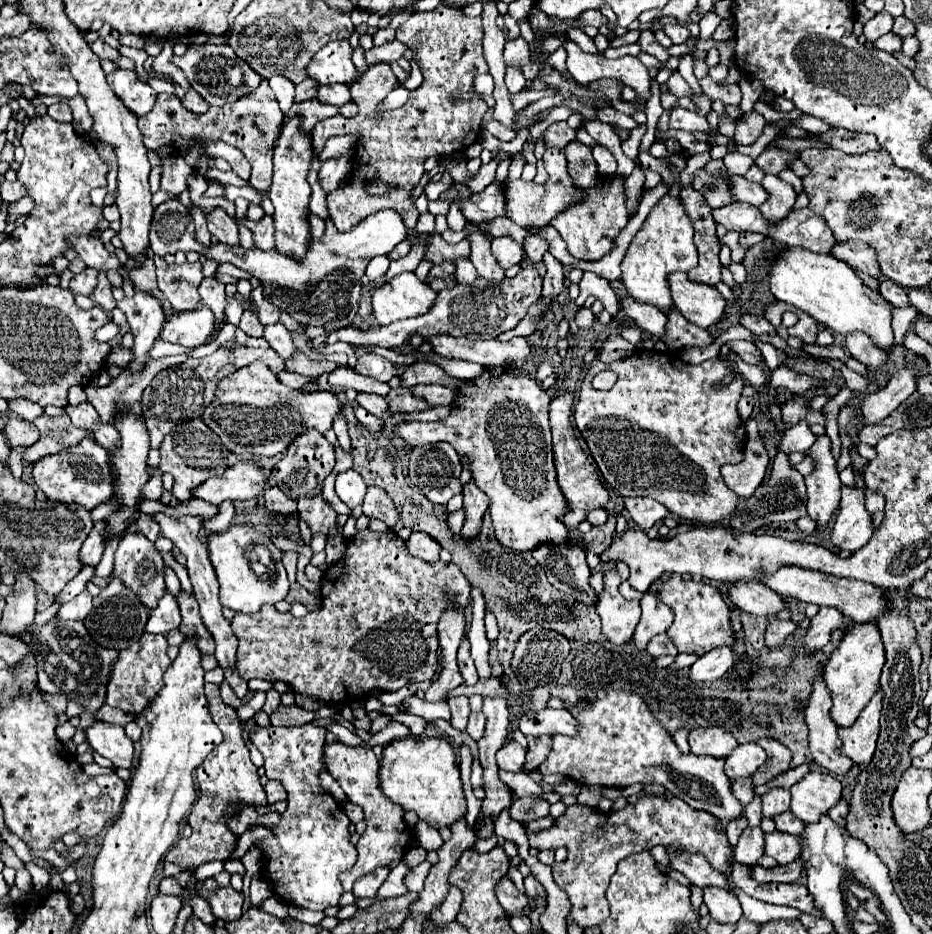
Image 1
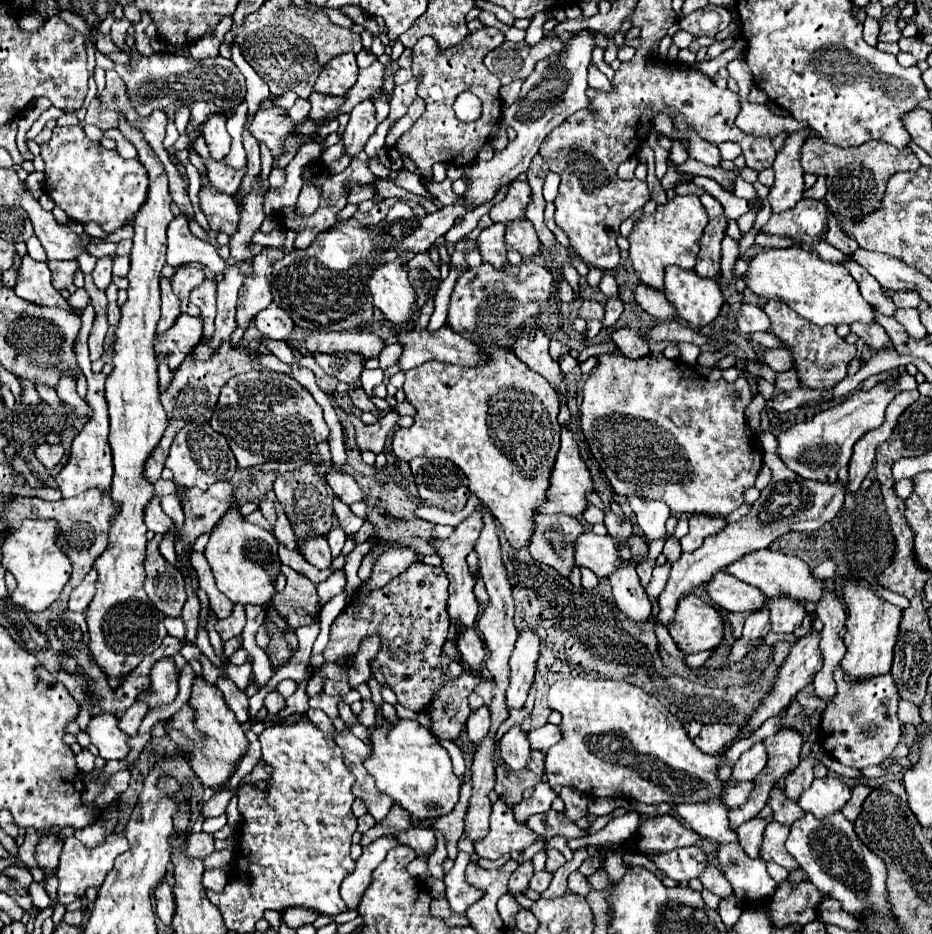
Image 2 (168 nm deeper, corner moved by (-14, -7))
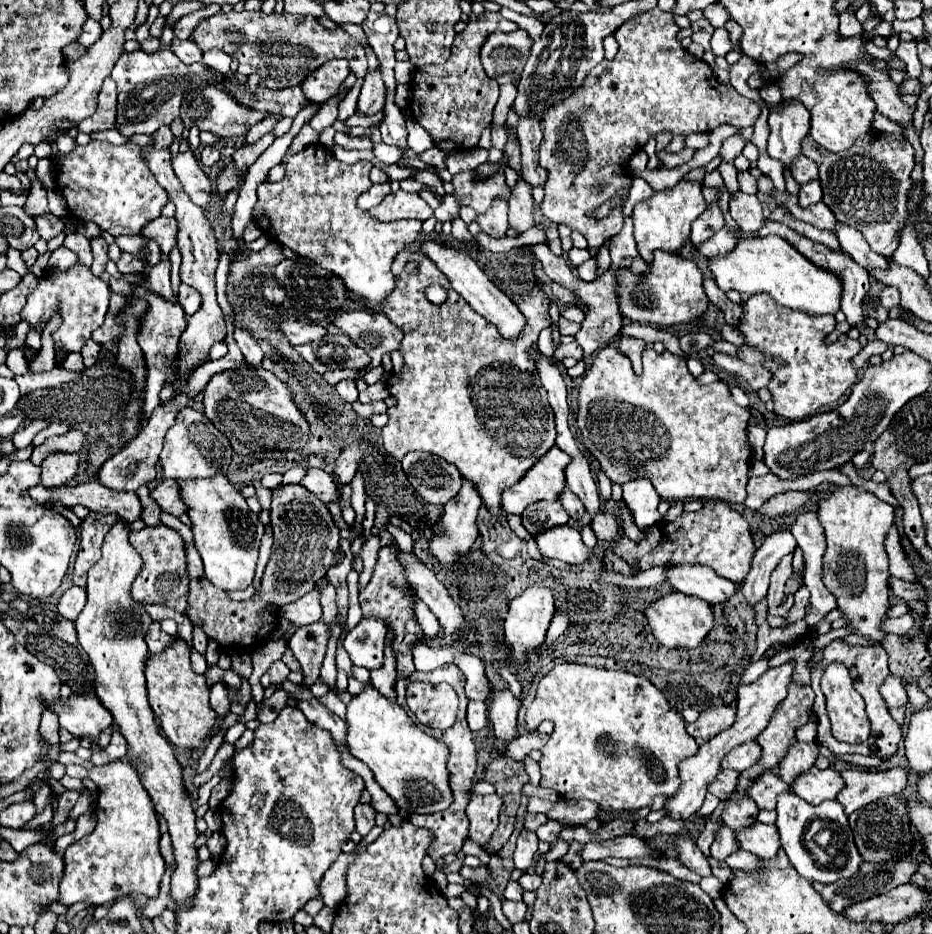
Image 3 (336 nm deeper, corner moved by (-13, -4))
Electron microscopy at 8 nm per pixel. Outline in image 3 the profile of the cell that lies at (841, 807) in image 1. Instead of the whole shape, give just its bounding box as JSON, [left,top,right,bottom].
[838,767,908,815]

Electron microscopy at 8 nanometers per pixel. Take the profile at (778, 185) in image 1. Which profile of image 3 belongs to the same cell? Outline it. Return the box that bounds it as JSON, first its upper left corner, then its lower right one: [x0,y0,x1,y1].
[768,103,810,167]

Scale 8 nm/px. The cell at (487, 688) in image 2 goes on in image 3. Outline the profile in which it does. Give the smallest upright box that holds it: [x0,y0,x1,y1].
[414,599,440,637]

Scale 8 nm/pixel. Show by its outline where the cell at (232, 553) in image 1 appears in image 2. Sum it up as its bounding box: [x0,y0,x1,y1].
[205,504,281,606]

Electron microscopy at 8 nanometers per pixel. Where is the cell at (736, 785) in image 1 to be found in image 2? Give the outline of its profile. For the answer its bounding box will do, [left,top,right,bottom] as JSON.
[723,780,755,808]

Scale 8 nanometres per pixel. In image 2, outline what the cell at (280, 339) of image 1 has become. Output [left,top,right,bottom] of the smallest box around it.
[255,304,293,340]

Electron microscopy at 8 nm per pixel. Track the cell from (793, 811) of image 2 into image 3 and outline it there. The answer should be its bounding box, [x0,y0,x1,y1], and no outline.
[746,771,790,809]

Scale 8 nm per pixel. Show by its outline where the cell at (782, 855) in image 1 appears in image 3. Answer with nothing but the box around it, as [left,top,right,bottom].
[734,821,780,859]

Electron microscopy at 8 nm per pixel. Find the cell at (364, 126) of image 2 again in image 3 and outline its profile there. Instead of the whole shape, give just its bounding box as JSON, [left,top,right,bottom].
[358,67,386,115]

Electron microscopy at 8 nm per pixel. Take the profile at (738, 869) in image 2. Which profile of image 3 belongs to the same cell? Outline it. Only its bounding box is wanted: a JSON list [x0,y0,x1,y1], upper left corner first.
[712,821,738,861]

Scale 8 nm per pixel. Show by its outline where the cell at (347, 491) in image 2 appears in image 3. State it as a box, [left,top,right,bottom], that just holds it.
[298,469,340,503]

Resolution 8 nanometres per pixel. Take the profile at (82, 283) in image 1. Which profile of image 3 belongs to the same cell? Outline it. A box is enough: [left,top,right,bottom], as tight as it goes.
[90,237,108,275]

